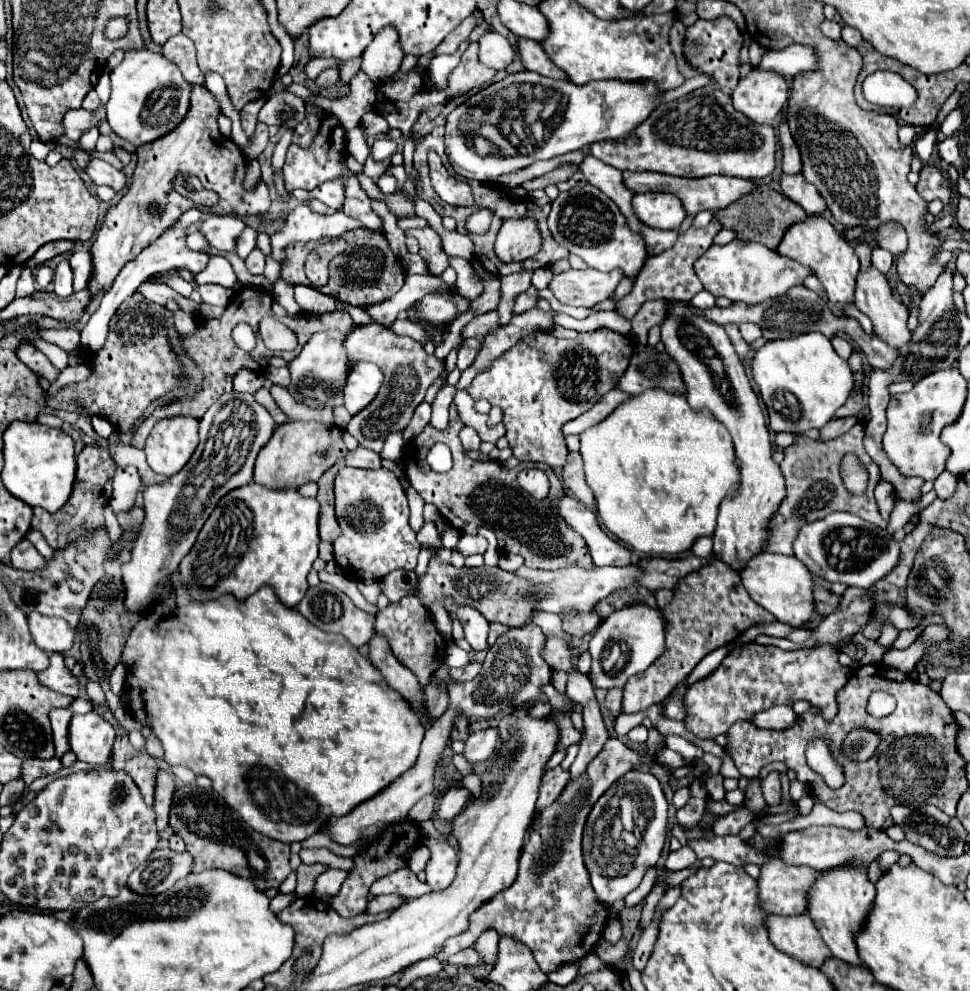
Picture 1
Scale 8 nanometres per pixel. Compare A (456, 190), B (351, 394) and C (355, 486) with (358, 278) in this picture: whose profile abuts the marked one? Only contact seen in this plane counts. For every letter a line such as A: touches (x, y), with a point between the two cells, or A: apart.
A: apart
B: apart
C: apart

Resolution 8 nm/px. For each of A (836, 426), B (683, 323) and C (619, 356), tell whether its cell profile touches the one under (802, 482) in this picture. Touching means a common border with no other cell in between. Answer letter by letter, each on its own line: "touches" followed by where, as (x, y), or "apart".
A: touches (840, 435)
B: touches (779, 506)
C: apart

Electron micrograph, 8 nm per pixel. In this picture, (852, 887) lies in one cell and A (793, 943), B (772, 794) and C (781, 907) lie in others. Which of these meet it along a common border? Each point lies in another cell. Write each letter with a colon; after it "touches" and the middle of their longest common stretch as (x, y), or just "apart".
A: touches (820, 934)
B: apart
C: touches (809, 892)

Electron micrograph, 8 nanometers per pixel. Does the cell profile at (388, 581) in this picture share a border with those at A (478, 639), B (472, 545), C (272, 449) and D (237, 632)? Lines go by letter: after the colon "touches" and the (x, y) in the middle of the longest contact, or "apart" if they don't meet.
A: apart
B: apart
C: apart
D: apart

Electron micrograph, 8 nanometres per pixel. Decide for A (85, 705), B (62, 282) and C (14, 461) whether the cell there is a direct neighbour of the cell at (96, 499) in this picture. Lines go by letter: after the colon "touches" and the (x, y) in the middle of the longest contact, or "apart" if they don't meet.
A: apart
B: apart
C: touches (70, 495)

